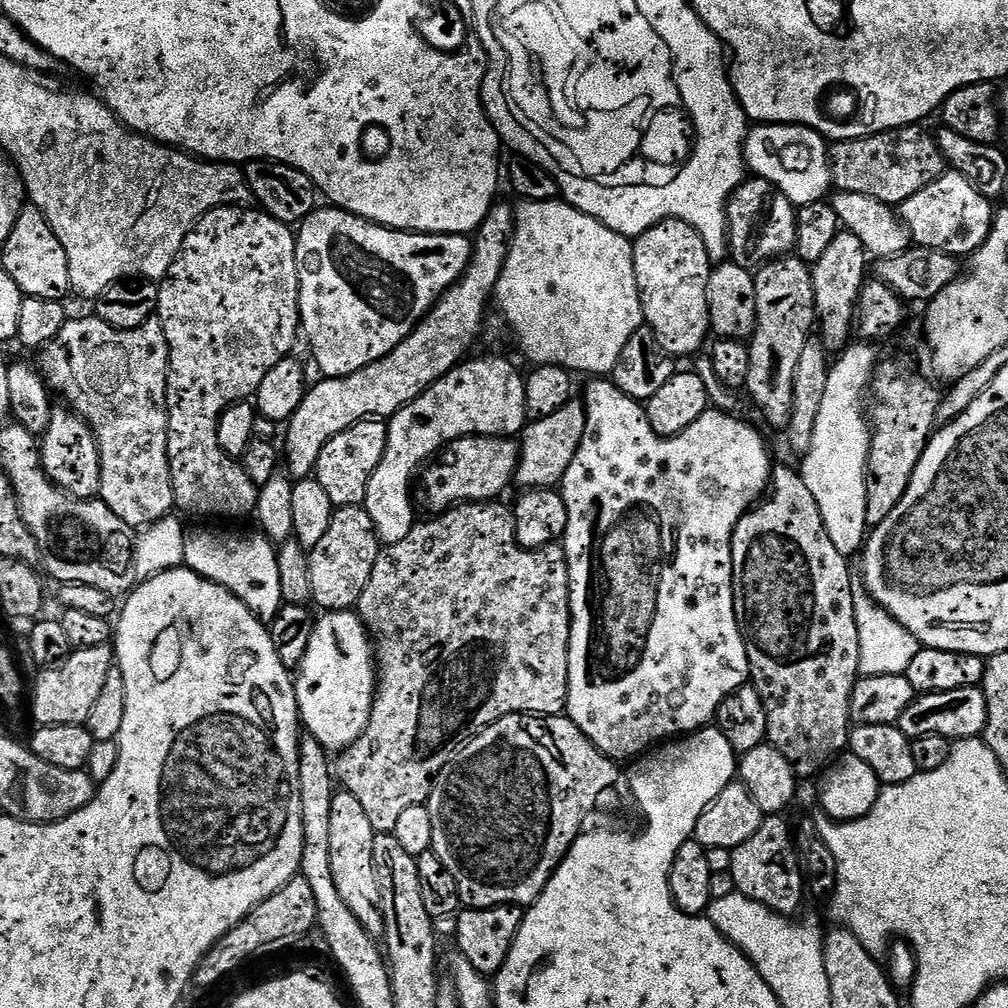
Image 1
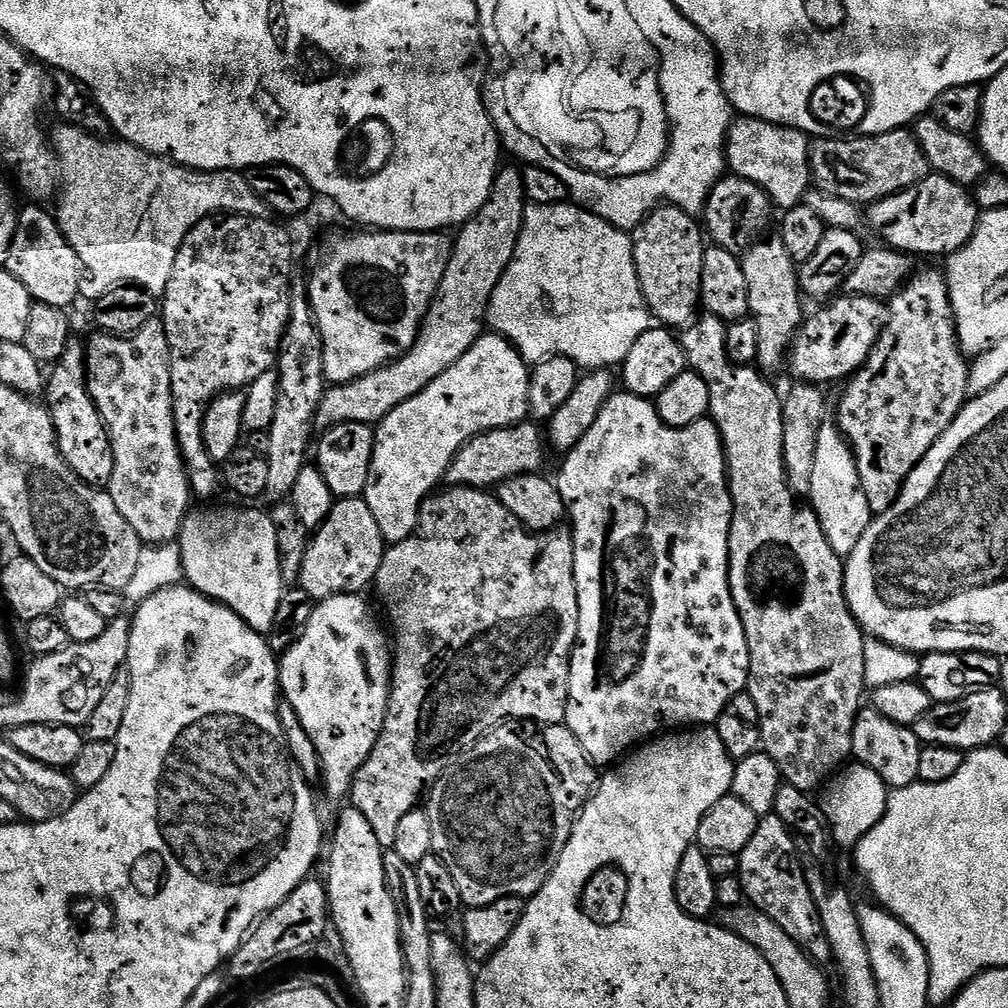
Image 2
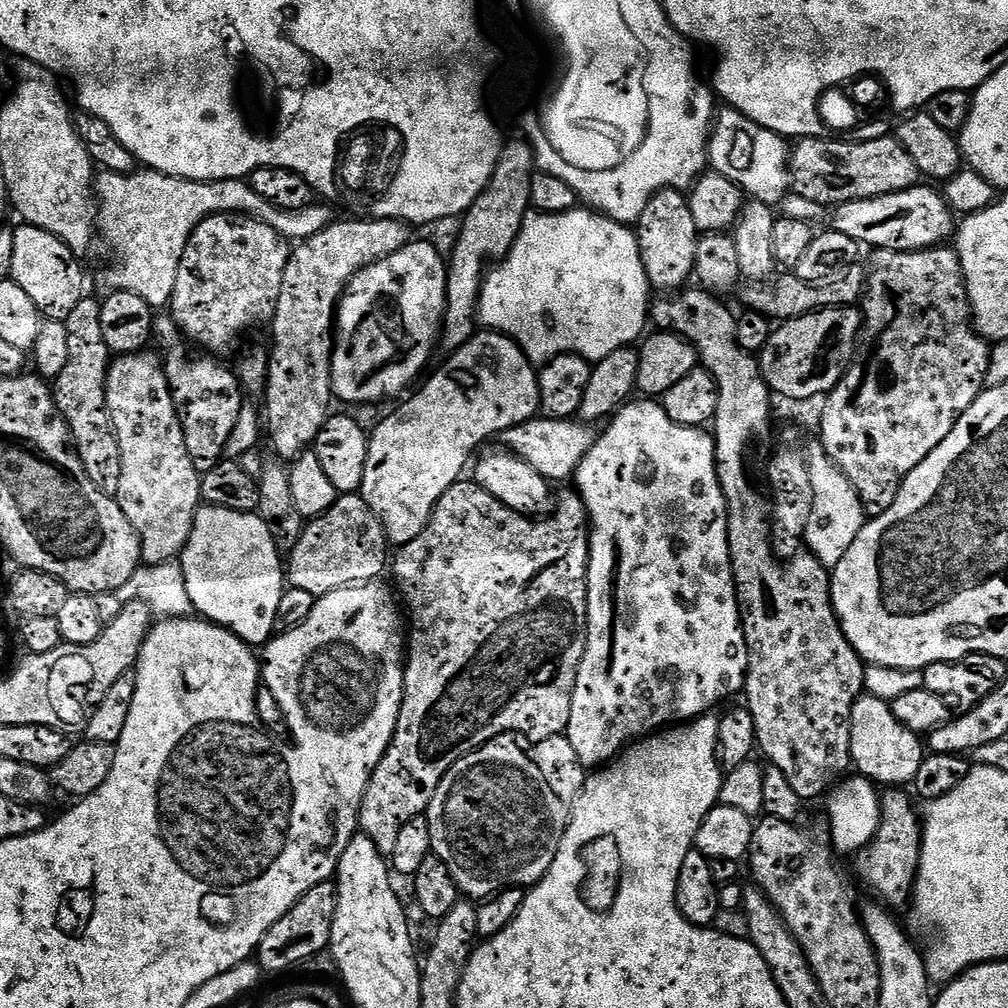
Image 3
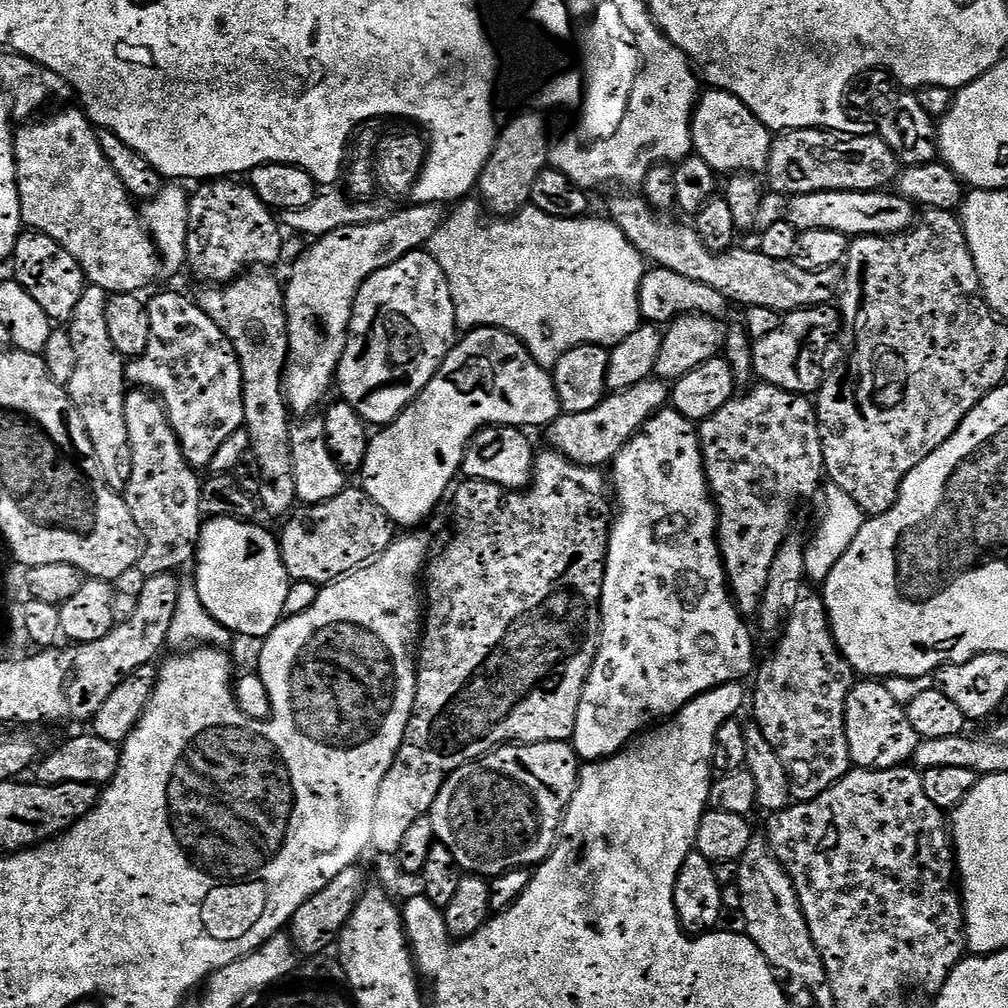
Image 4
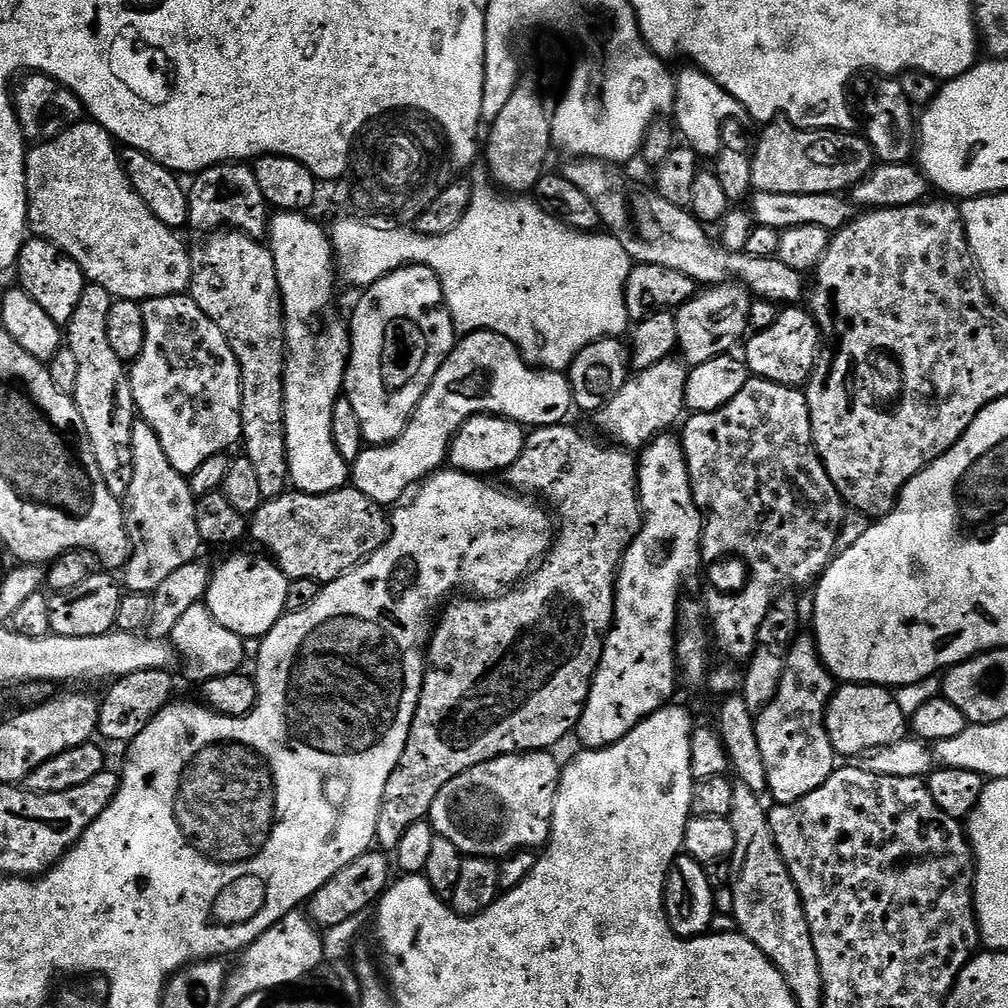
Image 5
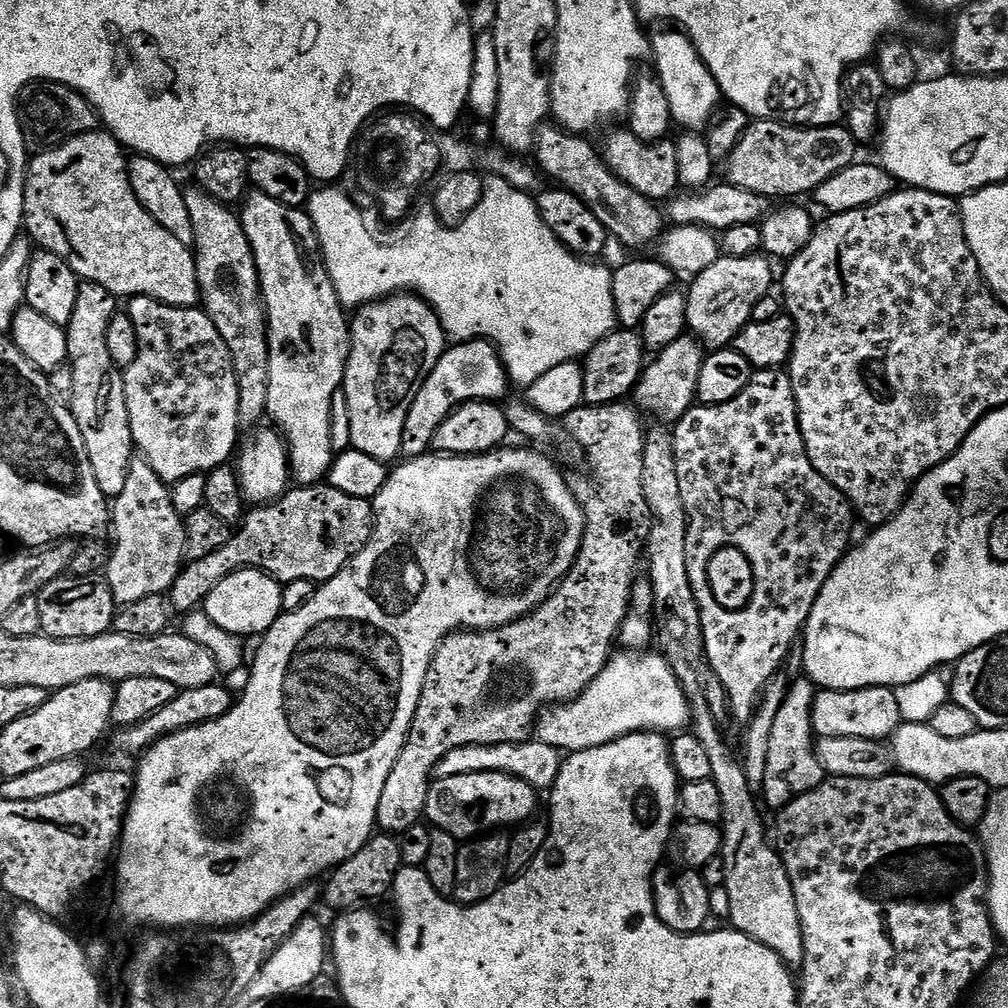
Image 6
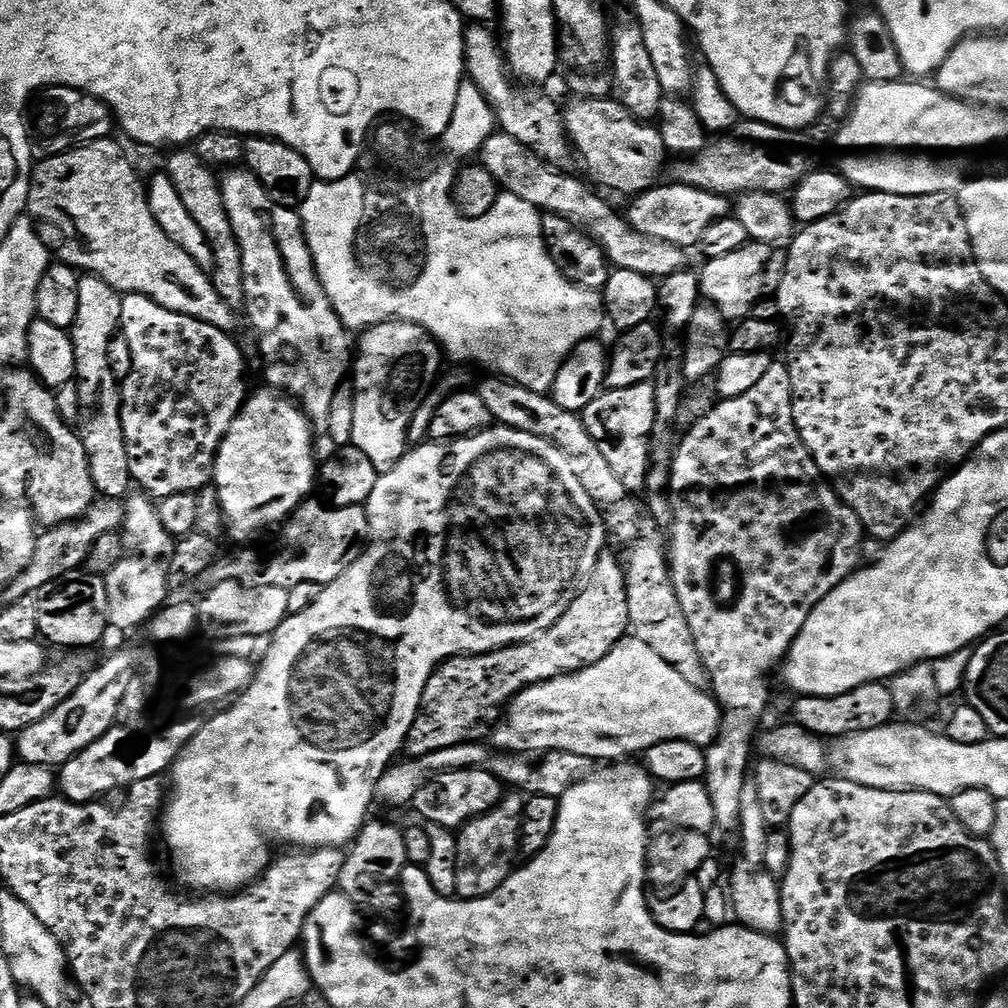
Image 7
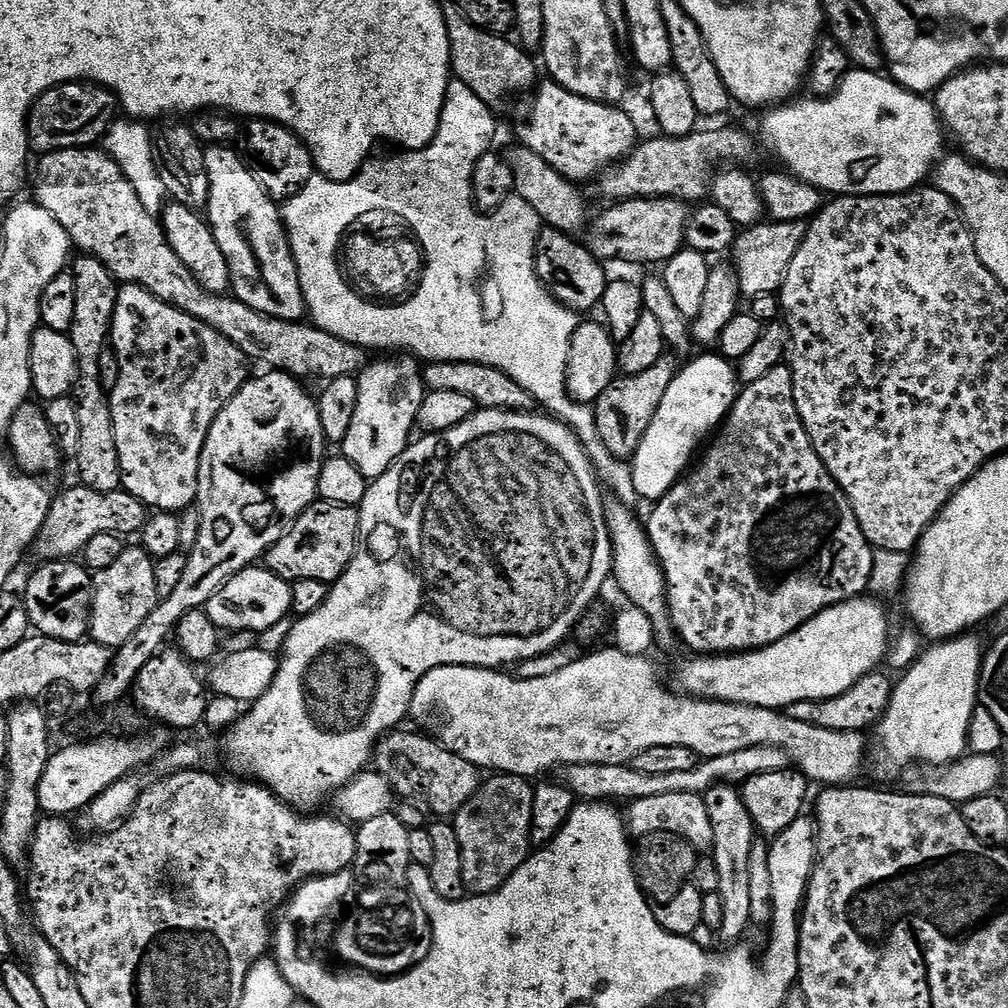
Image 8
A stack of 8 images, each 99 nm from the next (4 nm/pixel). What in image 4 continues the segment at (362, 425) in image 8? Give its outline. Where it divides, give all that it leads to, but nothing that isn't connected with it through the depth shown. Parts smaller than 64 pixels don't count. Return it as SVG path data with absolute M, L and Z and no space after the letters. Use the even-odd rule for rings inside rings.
M427 250L406 254L398 258L398 262L379 268L358 290L348 327L348 345L340 359L340 369L336 371L339 395L347 404L354 406L356 413L369 425L389 424L415 400L430 378L434 378L457 339L454 298L450 294L450 282L442 266L438 266Z

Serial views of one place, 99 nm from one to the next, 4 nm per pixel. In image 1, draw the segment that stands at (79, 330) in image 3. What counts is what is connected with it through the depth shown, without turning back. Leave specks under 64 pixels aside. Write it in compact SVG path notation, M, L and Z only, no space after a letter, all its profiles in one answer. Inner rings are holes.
M64 406L53 407L50 426L47 432L43 433L38 447L40 449L40 465L44 467L44 472L66 495L73 496L75 500L95 500L99 497L102 486L102 466L98 454L98 442L94 438L92 427L81 416Z

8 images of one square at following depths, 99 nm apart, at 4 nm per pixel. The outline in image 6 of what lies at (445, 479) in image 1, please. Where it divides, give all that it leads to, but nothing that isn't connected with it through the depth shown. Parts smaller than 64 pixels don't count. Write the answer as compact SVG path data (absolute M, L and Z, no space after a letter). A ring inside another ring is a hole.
M691 334L678 338L671 346L666 346L647 365L640 376L640 382L634 389L634 404L641 413L649 412L652 416L665 416L669 422L680 420L697 403L698 374L702 374L705 349L699 340Z

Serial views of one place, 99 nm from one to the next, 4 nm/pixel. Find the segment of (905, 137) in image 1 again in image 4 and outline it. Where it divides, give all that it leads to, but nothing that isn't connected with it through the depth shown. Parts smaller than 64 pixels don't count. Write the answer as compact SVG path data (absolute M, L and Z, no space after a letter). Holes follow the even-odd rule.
M793 128L773 139L766 184L791 198L815 192L878 192L887 189L902 165L879 134L850 136L823 128Z

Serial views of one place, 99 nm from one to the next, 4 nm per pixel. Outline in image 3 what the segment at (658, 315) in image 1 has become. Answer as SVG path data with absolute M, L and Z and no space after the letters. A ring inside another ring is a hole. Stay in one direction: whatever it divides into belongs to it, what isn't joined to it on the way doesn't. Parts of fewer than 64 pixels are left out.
M663 188L653 194L636 221L634 231L642 254L642 266L653 289L660 288L656 290L667 294L683 289L693 279L702 234L698 226L694 226L687 195L681 189Z

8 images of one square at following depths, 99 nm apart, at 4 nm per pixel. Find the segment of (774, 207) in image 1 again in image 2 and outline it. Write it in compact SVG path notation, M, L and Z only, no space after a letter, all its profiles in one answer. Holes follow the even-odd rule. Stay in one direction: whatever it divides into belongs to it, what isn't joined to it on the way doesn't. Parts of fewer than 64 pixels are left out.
M725 174L710 190L708 205L702 213L702 224L715 247L739 253L767 233L764 231L772 220L772 212L774 205L767 190L741 176Z

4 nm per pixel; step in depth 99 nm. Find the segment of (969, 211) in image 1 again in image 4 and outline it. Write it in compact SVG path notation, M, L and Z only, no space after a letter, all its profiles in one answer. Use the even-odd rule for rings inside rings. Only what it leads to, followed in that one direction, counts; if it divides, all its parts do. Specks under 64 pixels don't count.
M892 190L878 192L815 192L798 194L786 204L786 219L799 232L834 230L838 234L857 236L897 236L911 228L918 219L917 205Z

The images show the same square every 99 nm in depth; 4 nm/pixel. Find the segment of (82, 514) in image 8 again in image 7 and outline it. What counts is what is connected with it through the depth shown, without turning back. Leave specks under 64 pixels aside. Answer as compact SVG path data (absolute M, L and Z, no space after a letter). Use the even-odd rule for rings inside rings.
M103 498L97 499L96 503L79 520L70 520L62 524L45 527L37 535L36 545L34 546L34 558L30 558L30 566L22 569L8 583L7 588L3 589L3 599L10 601L17 600L18 598L26 598L27 596L35 596L38 590L42 590L42 586L46 586L46 582L54 582L54 578L62 578L66 574L83 569L87 565L88 555L94 546L94 542L98 542L98 538L102 538L102 534L106 534L107 532L120 532L123 527L124 504L119 500L105 500Z

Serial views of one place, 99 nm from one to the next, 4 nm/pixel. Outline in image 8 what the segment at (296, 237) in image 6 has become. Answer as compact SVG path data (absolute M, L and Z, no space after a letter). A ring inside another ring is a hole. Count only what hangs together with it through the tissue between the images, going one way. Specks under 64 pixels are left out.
M208 146L205 147L204 157L206 174L210 174L210 198L206 219L218 246L222 246L222 254L226 254L232 279L230 288L235 299L262 314L276 316L279 320L303 321L306 316L304 294L300 285L296 259L288 241L288 231L284 229L281 205L269 196L266 189L258 182L258 178L254 178L254 174L244 162L243 155L235 147Z

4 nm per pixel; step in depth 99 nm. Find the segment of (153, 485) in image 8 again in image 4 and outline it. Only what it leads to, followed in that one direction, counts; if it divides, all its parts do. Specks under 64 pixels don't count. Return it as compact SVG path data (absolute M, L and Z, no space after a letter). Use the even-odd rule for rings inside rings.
M160 292L147 301L149 314L149 340L140 356L129 359L126 376L129 381L137 380L137 385L147 386L164 406L170 426L182 446L182 454L197 470L211 465L214 453L230 434L244 426L242 406L242 370L236 357L234 346L222 330L200 309L199 303L180 292Z

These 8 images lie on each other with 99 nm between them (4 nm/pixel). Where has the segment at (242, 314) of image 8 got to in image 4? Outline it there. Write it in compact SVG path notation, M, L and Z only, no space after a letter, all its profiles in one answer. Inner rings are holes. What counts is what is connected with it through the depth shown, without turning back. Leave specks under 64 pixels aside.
M79 107L68 108L65 112L56 112L53 116L45 115L43 118L33 119L31 122L24 122L15 129L14 139L12 142L12 154L16 159L16 185L18 186L18 194L20 195L20 218L25 229L33 232L41 232L50 238L54 238L54 242L58 242L58 246L62 246L62 250L66 250L70 254L70 258L74 258L74 262L80 264L80 269L84 272L84 279L88 284L98 286L106 293L143 293L143 288L155 278L161 275L162 265L160 262L160 254L156 251L156 244L148 235L148 230L144 226L141 213L134 205L133 197L129 196L126 186L122 186L122 182L118 178L118 174L114 174L114 166L110 166L110 162L106 162L106 154L102 154L102 146L96 137L97 129L91 120Z

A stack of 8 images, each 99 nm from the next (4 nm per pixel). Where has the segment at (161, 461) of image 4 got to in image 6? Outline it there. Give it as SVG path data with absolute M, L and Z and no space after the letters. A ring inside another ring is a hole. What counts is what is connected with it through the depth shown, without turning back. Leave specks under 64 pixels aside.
M143 458L133 459L126 487L110 504L110 524L116 528L116 549L111 549L106 579L117 605L136 603L151 595L165 595L186 563L185 517L172 501L169 485Z

